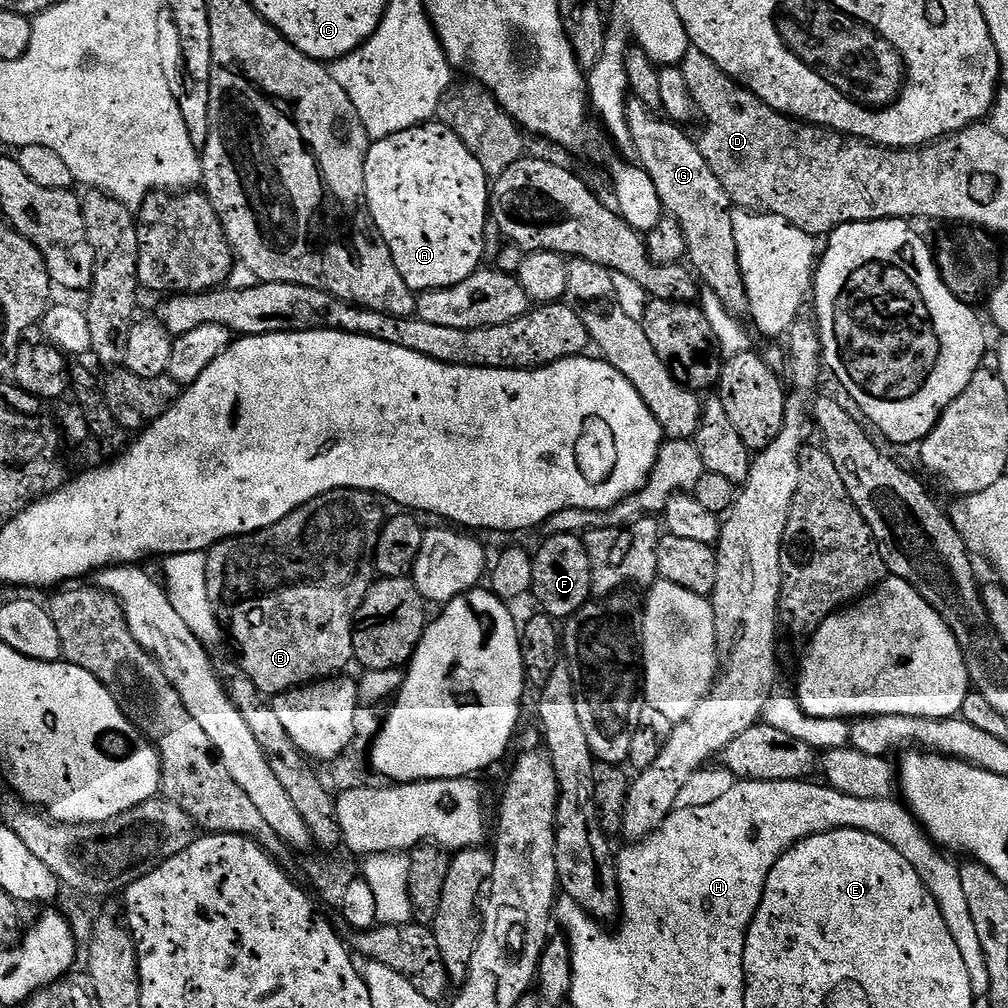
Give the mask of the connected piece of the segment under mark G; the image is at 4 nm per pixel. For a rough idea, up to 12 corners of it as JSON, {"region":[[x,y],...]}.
{"region":[[629,99],[628,134],[687,259],[729,312],[748,295],[734,205],[699,143]]}

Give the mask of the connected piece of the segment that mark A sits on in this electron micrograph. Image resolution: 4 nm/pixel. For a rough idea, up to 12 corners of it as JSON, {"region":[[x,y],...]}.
{"region":[[439,122],[371,141],[366,202],[419,294],[485,259],[490,177]]}

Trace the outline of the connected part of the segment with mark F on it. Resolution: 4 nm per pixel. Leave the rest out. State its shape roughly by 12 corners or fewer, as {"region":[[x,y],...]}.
{"region":[[579,535],[535,549],[531,599],[557,622],[593,599]]}

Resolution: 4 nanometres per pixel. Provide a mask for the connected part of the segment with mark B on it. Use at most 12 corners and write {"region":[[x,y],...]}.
{"region":[[339,488],[207,549],[265,698],[353,663],[386,512]]}

